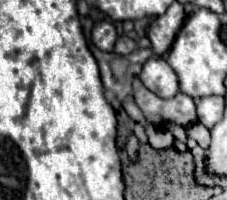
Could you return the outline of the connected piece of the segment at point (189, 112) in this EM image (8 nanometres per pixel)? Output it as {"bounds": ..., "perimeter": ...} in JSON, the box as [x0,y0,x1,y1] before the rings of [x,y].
{"bounds":[133,77,197,127],"perimeter":[[[135,77],[133,79],[133,97],[151,125],[165,127],[169,121],[179,123],[179,125],[189,125],[189,123],[197,121],[193,99],[183,93],[177,93],[173,99],[161,99],[155,93],[151,93],[139,81],[139,77]]]}

